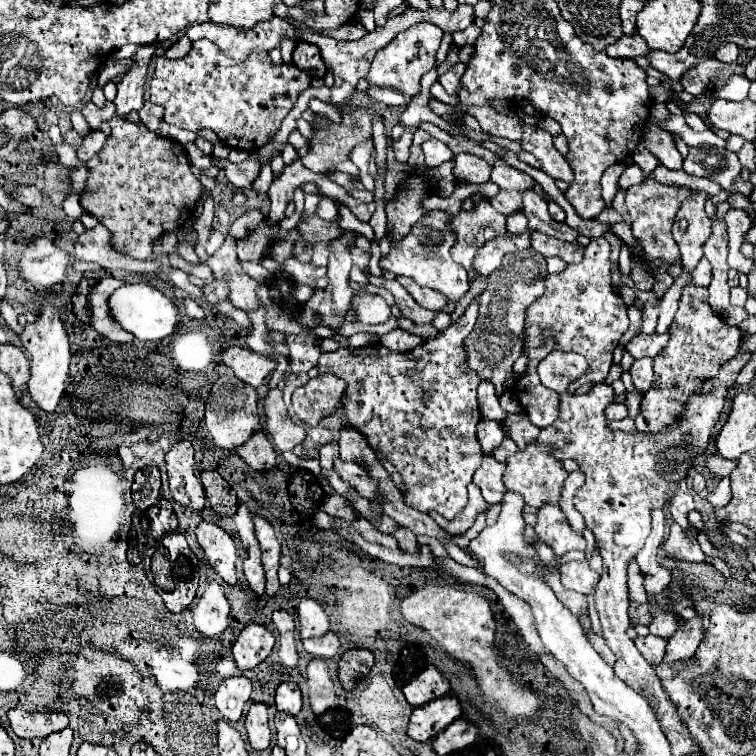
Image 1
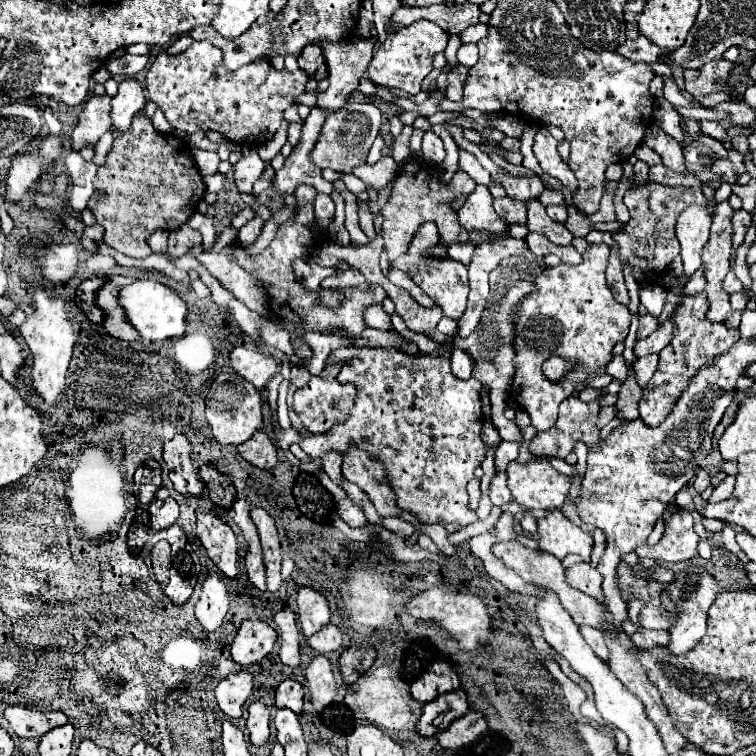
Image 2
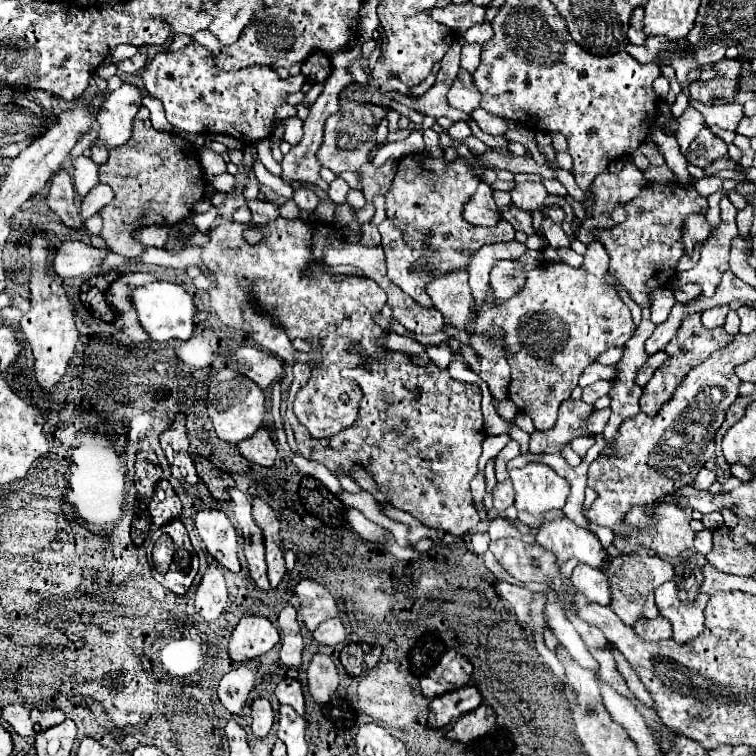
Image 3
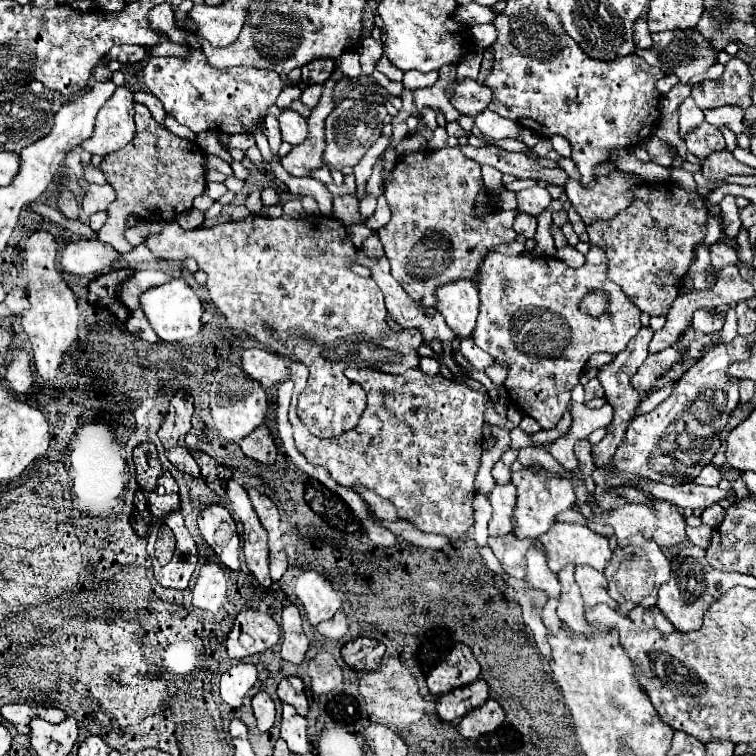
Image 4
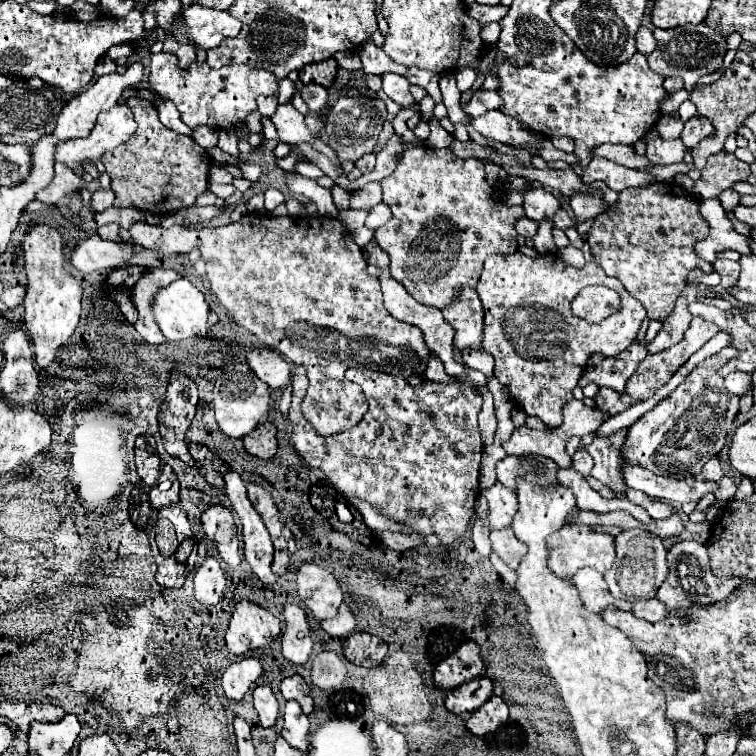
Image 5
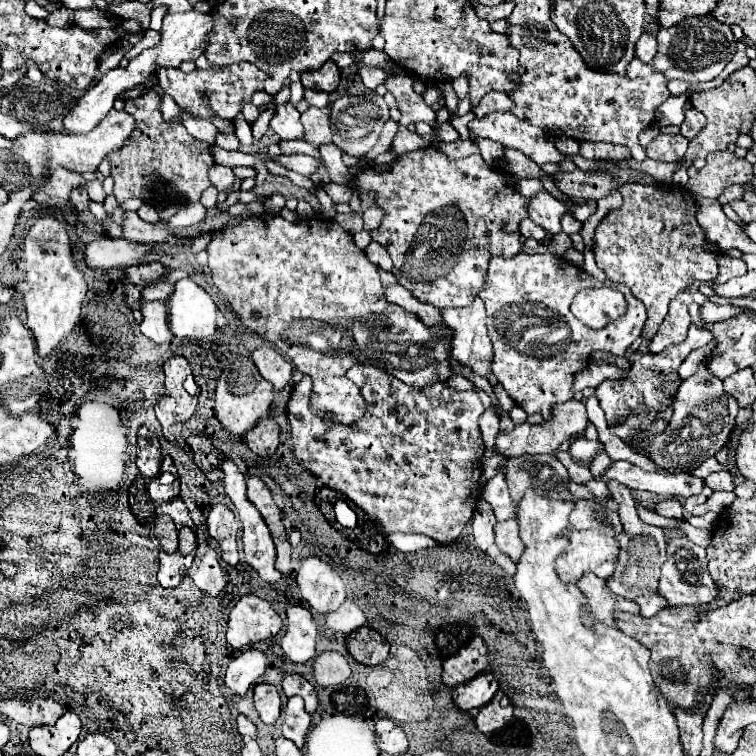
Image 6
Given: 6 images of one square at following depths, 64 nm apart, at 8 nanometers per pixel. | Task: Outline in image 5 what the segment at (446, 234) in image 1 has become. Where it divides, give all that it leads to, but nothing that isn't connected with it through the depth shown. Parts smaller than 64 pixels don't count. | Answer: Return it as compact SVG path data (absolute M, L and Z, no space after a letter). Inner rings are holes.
M470 286L460 288L456 300L442 308L444 318L456 330L456 348L462 352L464 348L480 350L480 328L482 328L482 304L478 292Z

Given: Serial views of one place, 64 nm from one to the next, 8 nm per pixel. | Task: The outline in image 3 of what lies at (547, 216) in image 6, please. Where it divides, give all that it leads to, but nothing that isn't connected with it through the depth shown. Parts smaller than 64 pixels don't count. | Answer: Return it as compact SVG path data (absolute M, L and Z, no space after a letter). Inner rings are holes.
M516 182L516 186L510 190L510 194L512 194L514 206L524 208L528 212L540 208L544 198L548 196L542 182Z

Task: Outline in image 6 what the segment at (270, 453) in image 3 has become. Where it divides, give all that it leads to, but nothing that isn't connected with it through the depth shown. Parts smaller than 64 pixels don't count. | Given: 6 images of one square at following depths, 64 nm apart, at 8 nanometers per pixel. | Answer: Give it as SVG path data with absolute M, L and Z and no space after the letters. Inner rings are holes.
M264 418L244 438L248 448L258 456L272 456L278 448L278 424L274 418Z

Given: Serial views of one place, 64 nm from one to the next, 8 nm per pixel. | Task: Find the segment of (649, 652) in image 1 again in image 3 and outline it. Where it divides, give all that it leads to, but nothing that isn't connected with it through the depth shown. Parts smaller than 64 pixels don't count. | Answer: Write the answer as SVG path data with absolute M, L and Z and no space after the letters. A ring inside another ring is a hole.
M658 616L656 620L638 620L634 628L636 628L636 634L648 642L672 638L672 626L662 616Z

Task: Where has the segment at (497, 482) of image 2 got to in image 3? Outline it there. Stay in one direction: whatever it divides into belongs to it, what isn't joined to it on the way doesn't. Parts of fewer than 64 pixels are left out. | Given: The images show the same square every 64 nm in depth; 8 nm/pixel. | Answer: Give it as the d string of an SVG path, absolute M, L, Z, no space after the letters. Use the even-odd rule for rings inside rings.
M508 480L496 484L496 490L494 490L494 508L496 508L496 510L506 510L506 508L512 506L512 504L514 504L512 484L510 484Z

